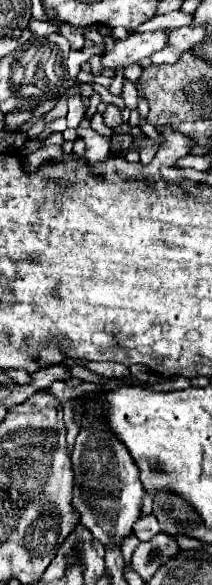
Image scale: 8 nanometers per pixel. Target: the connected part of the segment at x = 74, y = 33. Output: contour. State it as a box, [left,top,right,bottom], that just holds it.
[60,25,85,50]

